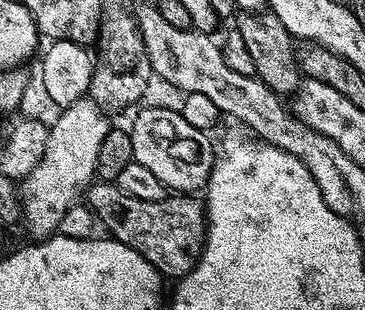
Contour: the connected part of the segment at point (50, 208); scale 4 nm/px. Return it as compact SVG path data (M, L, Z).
M84 96L57 114L54 125L49 126L48 143L44 155L36 167L20 182L20 209L26 212L26 229L31 238L45 239L59 232L58 224L74 205L78 196L91 188L96 177L96 155L100 155L100 143L112 128L112 121L105 117L103 106Z

